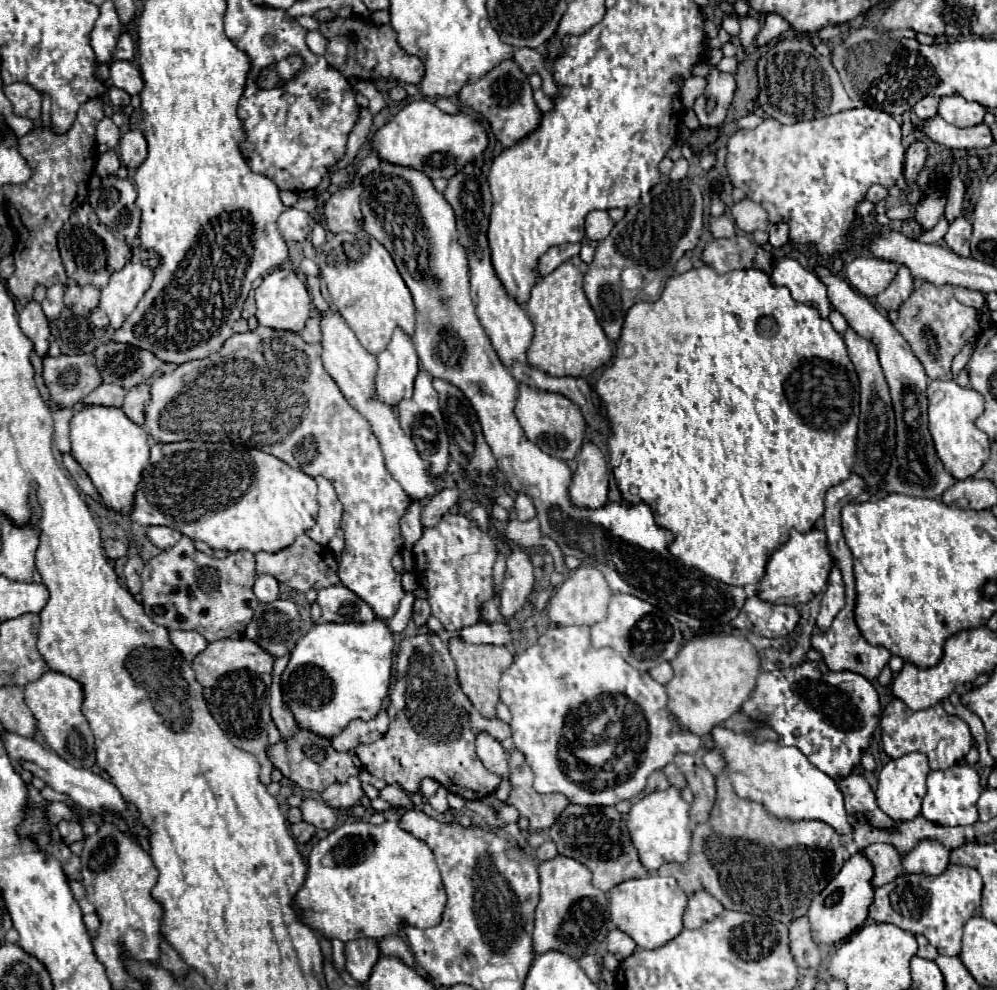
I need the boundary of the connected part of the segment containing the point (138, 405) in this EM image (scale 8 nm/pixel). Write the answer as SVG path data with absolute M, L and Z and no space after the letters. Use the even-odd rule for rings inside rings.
M139 384L139 386L135 386L135 388L131 388L127 392L125 402L123 402L123 412L135 424L143 424L145 422L145 406L147 404L149 404L149 386L147 384Z

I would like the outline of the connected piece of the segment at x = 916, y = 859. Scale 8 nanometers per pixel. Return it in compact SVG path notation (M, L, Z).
M921 840L909 854L903 856L903 868L905 872L915 874L929 874L937 876L943 874L949 866L949 850L941 846L941 842L933 840Z

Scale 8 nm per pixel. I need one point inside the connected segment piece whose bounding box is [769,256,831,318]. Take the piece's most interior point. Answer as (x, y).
(805, 286)

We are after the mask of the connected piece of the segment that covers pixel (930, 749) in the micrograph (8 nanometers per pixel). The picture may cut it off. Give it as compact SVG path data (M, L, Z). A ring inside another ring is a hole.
M893 698L885 706L881 716L881 736L883 736L883 750L891 758L901 758L903 754L909 752L923 752L929 758L931 770L945 770L953 766L955 762L963 760L969 748L973 746L969 726L957 716L949 716L941 702L925 710L909 710L905 702Z

